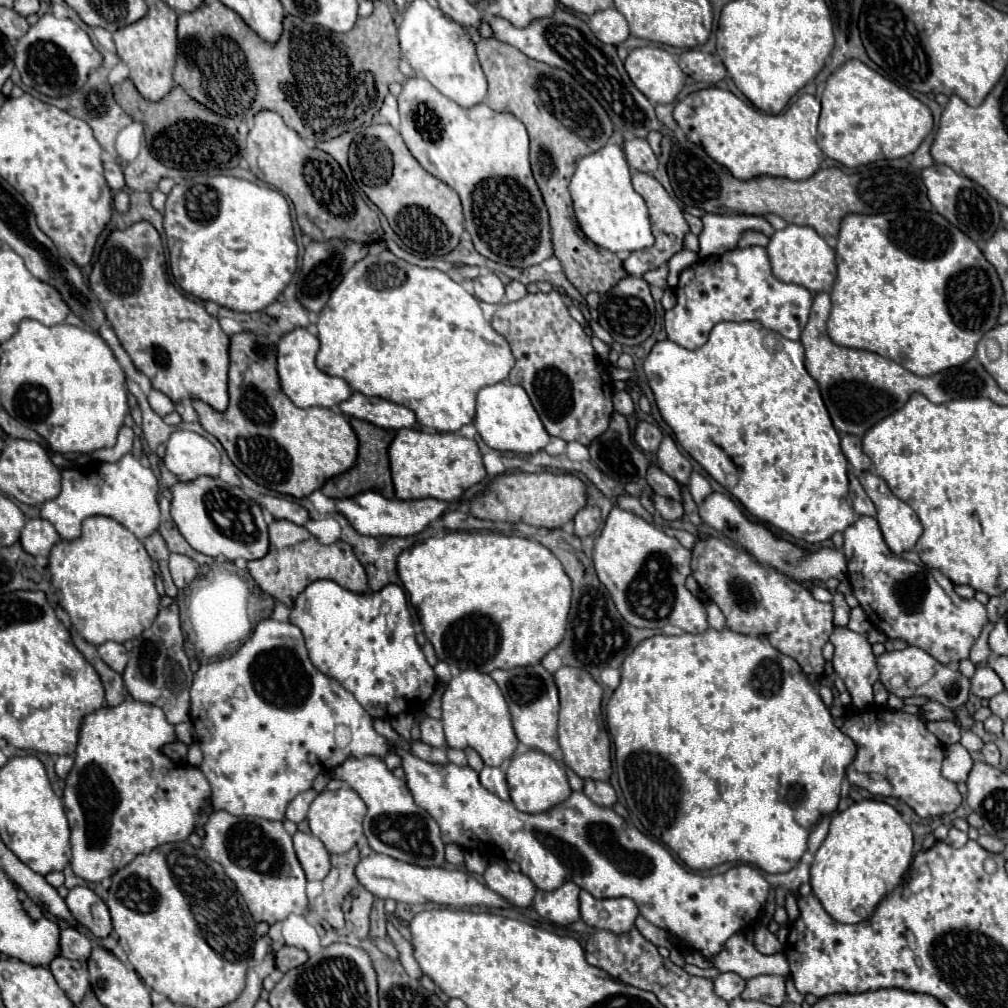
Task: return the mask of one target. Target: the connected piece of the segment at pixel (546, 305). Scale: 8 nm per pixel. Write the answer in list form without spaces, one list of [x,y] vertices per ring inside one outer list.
[[[555,289],[547,295],[541,291],[537,295],[529,293],[515,303],[499,305],[493,315],[493,329],[507,339],[515,357],[509,381],[527,391],[549,435],[589,445],[605,433],[613,415],[611,377],[595,357],[591,337],[569,315]]]

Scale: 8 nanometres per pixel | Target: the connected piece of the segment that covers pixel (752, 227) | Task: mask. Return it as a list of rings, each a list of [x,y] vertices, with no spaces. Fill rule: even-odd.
[[[707,213],[701,221],[703,221],[703,231],[699,235],[699,245],[701,245],[699,255],[703,259],[733,251],[741,235],[747,231],[759,231],[759,233],[765,233],[767,237],[775,233],[771,223],[765,217],[757,217],[757,215],[711,215]]]

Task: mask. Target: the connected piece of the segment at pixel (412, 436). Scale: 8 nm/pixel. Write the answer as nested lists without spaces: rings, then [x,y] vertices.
[[[399,429],[389,447],[389,461],[391,461],[391,473],[393,473],[397,499],[433,497],[441,501],[455,501],[463,495],[465,489],[487,479],[487,471],[485,471],[483,457],[477,443],[473,439],[461,437],[459,433],[429,433],[423,429]]]

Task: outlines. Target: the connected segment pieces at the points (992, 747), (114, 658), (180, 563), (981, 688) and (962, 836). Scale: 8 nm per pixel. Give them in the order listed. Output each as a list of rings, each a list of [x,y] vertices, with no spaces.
[[[985,743],[983,749],[981,749],[981,755],[983,755],[983,761],[997,767],[999,765],[999,749],[995,743]]]
[[[105,641],[103,645],[97,647],[99,651],[99,657],[117,673],[123,673],[127,661],[129,661],[129,655],[127,655],[127,649],[121,645],[121,643],[115,643],[115,641]]]
[[[173,553],[169,557],[169,571],[171,571],[171,577],[173,577],[173,583],[177,589],[183,589],[187,587],[195,575],[197,575],[197,563],[185,555],[177,555]]]
[[[979,667],[975,671],[975,675],[971,677],[971,693],[977,695],[979,699],[983,699],[983,697],[991,699],[993,695],[997,695],[1001,691],[1005,691],[1003,681],[991,667]]]
[[[955,827],[949,829],[949,835],[947,835],[947,839],[945,839],[945,843],[951,845],[951,847],[963,847],[967,841],[969,841],[967,833],[963,833],[963,831],[955,829]]]

